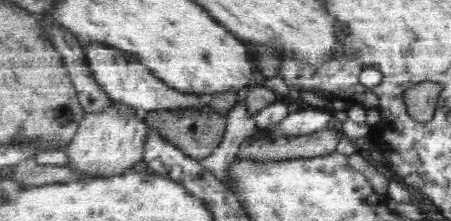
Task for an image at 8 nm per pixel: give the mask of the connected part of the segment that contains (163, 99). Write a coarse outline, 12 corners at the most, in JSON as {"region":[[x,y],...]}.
{"region":[[98,42],[83,49],[112,101],[144,113],[203,109],[168,87],[145,65]]}

